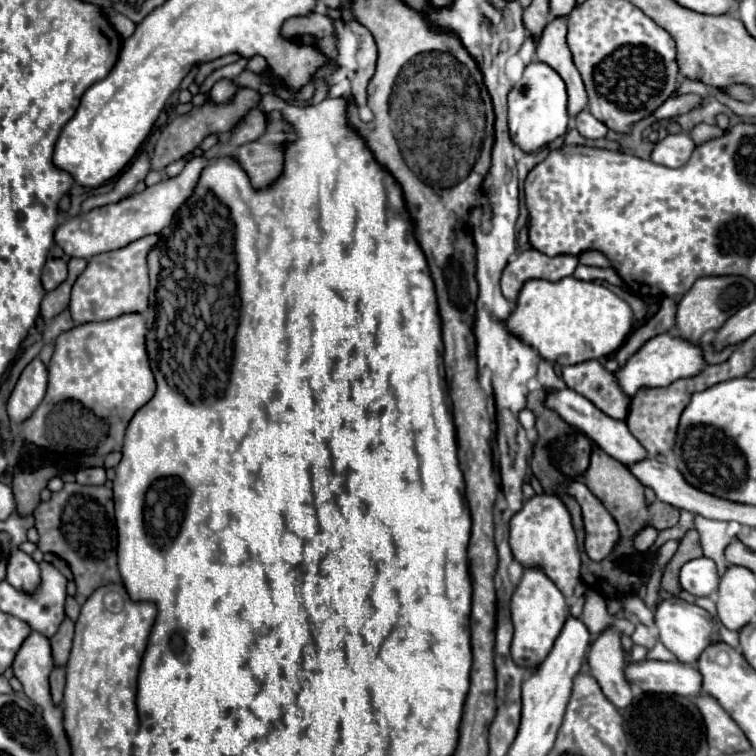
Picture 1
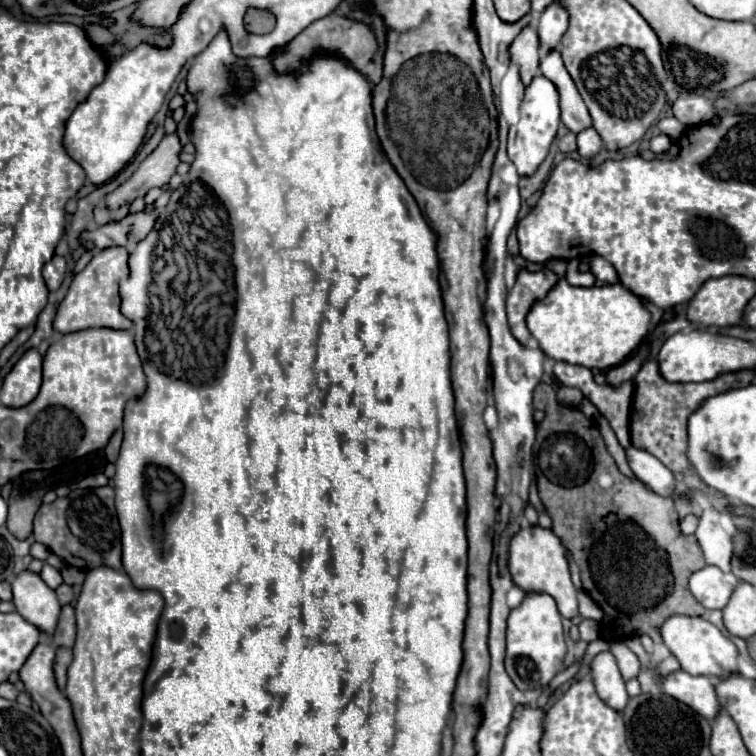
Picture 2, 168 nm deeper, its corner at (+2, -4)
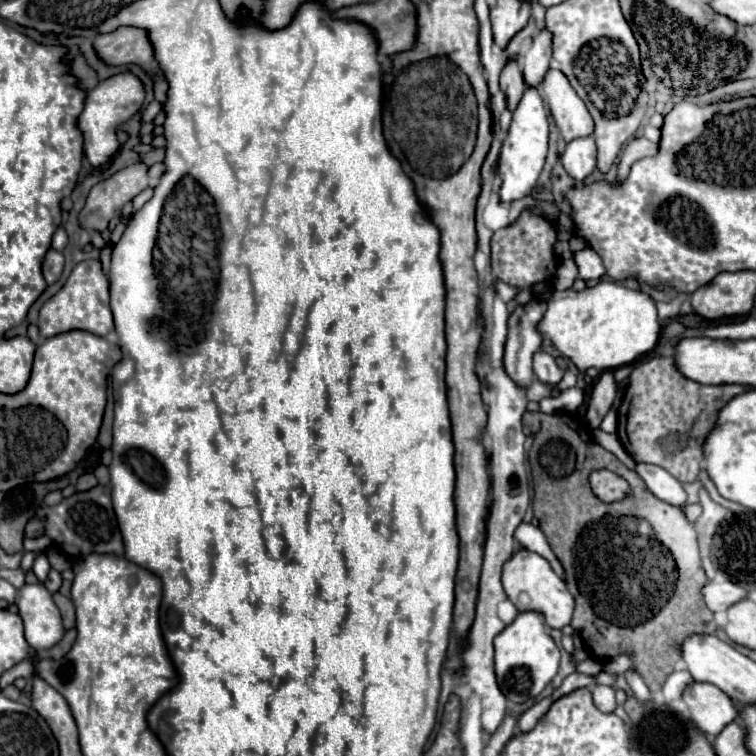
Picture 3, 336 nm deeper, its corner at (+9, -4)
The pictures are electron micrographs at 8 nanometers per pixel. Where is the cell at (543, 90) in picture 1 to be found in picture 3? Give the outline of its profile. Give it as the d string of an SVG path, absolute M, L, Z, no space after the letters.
M527 87L523 93L523 99L519 101L517 109L513 111L513 121L509 127L509 135L501 147L501 159L503 159L503 185L501 185L501 199L503 201L515 201L531 193L531 189L537 183L537 177L545 165L547 157L547 141L549 141L549 121L547 121L547 109L543 105L543 99L535 87Z

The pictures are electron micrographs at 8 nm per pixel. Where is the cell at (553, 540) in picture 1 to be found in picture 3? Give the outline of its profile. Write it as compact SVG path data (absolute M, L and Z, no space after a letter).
M517 549L509 563L503 567L503 587L507 597L513 601L513 605L519 611L539 611L545 615L545 621L553 629L561 629L569 625L571 615L573 615L573 595L567 591L567 585L555 575L551 569L549 561L541 557L539 553L527 551L527 549Z

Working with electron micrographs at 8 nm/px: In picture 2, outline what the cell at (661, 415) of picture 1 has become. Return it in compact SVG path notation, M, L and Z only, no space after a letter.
M646 361L640 371L636 373L634 379L638 379L640 383L636 383L636 391L634 391L634 401L632 401L632 413L630 413L630 439L632 439L632 445L638 447L638 449L646 449L648 453L652 453L654 457L658 457L670 471L674 473L682 473L686 469L692 469L688 457L686 457L686 449L688 449L688 433L686 433L686 421L688 417L708 399L708 397L714 397L714 395L720 395L724 391L730 391L730 389L740 389L740 387L746 387L750 385L754 373L752 371L738 371L738 373L724 373L712 381L706 381L706 383L668 383L662 375L660 375L660 369L658 369L658 363L656 361Z

